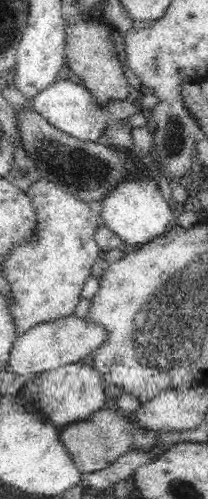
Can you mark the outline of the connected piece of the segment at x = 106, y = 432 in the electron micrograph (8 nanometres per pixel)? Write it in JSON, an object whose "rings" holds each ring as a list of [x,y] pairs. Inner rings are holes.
{"rings":[[[100,410],[88,419],[70,423],[59,430],[60,443],[64,445],[81,474],[90,474],[114,464],[123,454],[136,450],[150,450],[160,441],[156,433],[144,431],[131,417],[114,410]]]}

